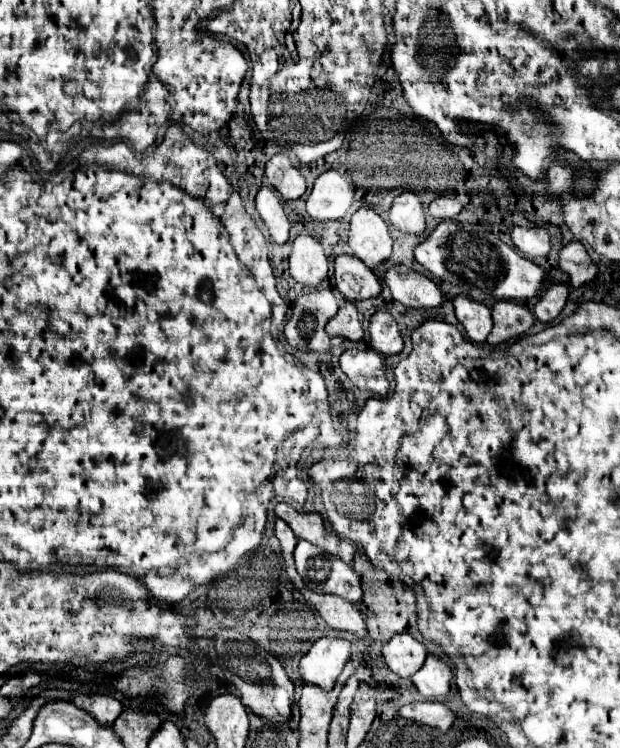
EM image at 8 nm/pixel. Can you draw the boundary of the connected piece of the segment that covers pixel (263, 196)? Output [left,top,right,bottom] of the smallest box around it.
[257,185,289,245]

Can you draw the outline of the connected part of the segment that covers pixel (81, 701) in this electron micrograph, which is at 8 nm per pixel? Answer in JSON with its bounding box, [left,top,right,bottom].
[67,693,123,725]

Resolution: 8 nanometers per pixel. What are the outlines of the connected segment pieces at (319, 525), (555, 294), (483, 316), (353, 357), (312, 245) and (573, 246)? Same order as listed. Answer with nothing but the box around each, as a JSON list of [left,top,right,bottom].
[[275,503,355,563],[535,283,569,323],[453,295,493,345],[339,349,389,397],[289,235,329,287],[559,241,599,287]]

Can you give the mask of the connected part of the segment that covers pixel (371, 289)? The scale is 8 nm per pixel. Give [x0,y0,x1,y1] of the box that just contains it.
[335,255,381,301]

